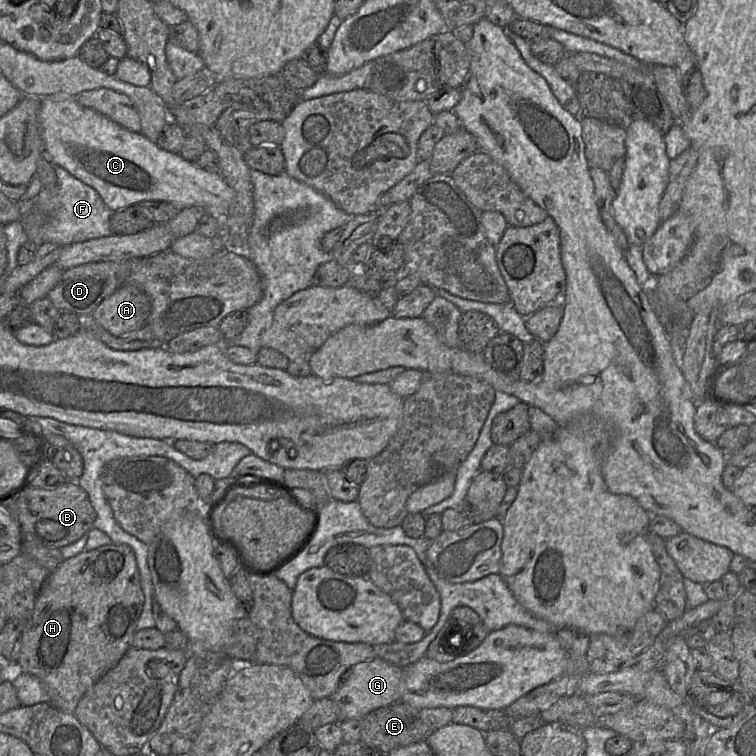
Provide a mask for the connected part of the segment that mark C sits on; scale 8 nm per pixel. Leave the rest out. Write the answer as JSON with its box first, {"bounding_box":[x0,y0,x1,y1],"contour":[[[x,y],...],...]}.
{"bounding_box":[38,98,235,221],"contour":[[[40,98],[38,121],[45,144],[43,157],[94,188],[113,212],[144,201],[165,201],[179,211],[187,207],[200,207],[220,221],[229,214],[235,192],[220,172],[206,171],[180,154],[163,150],[141,132],[132,132],[122,127],[107,116],[82,106],[75,98]]]}

